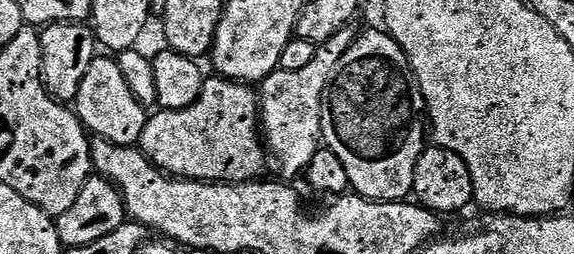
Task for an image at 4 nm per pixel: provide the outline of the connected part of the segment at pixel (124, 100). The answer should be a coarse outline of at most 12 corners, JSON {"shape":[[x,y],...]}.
{"shape":[[95,57],[76,114],[91,136],[129,147],[148,111],[117,58]]}

